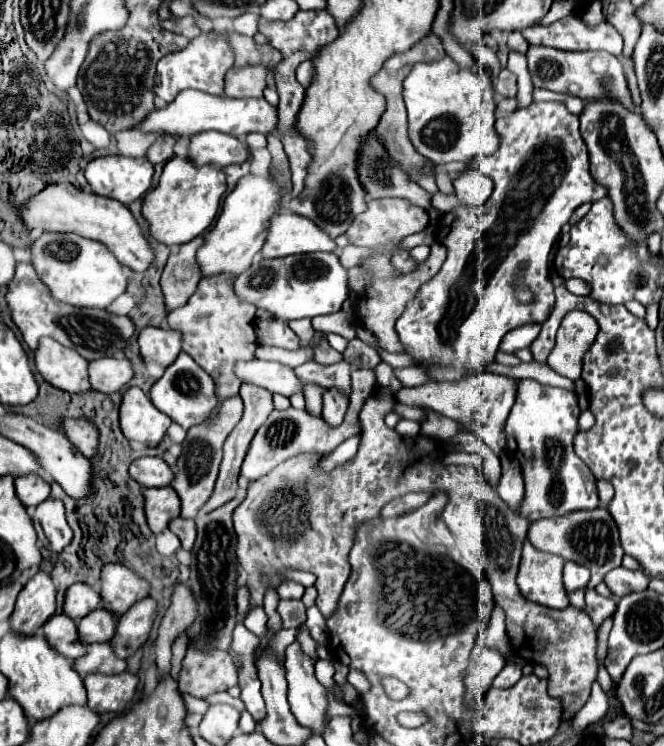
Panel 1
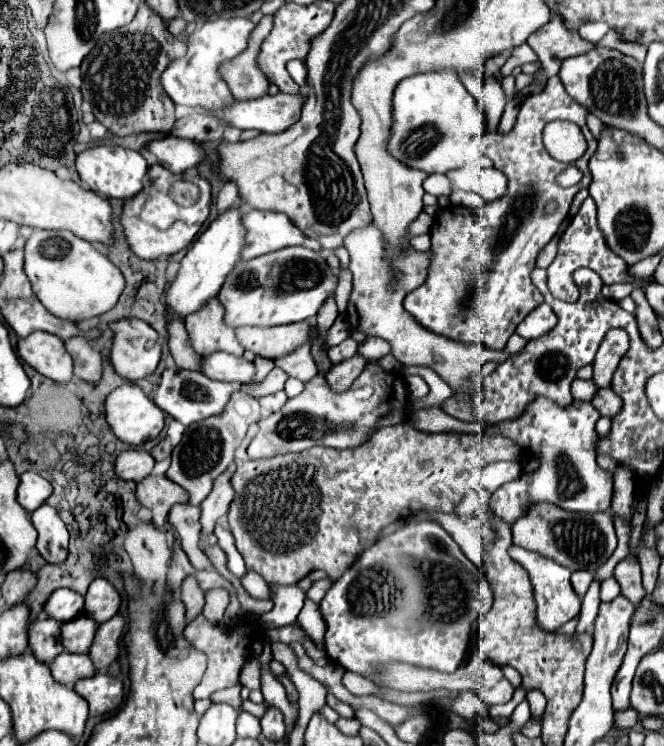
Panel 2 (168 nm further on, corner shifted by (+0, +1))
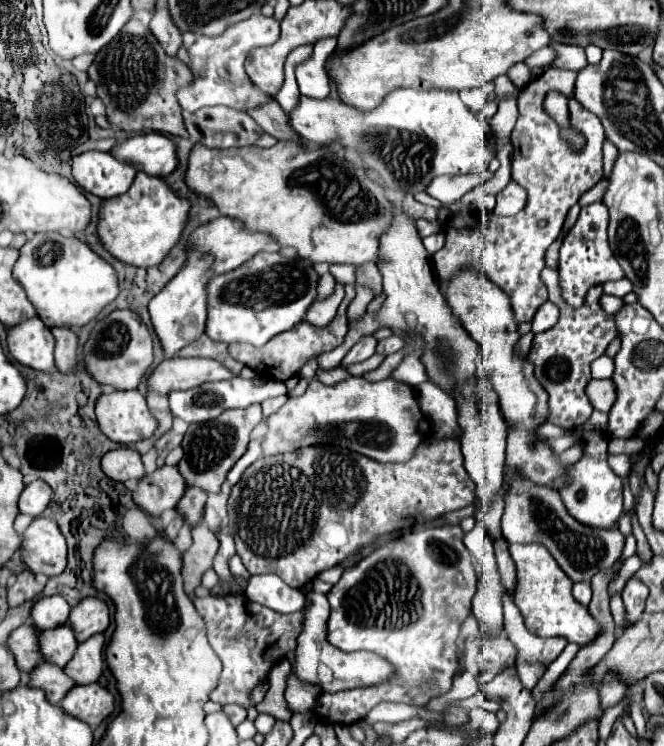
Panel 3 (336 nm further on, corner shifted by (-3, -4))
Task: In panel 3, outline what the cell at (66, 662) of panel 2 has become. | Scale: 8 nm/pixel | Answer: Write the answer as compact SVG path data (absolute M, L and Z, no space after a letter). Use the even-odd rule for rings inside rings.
M41 662L41 666L37 666L37 670L29 672L29 678L27 678L25 686L45 690L49 702L59 704L61 698L69 692L69 688L75 686L75 682L63 672L63 668L59 668L55 664Z

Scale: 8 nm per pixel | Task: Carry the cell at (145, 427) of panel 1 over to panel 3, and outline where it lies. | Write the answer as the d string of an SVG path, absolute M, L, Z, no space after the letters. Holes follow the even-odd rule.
M139 390L101 394L95 402L95 416L97 416L97 424L101 426L101 432L109 440L119 442L119 444L131 444L131 442L149 438L157 428L157 420L151 416L145 396Z

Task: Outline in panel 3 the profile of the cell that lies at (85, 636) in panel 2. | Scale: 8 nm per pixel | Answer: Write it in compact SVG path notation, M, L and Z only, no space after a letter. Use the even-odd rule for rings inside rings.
M69 624L53 628L53 630L45 630L39 634L39 646L41 646L41 654L45 662L53 662L57 666L65 666L75 650L77 650L77 640L75 634L71 630Z

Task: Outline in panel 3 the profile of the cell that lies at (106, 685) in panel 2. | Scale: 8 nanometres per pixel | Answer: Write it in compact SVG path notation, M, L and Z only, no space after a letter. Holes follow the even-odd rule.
M87 684L87 686L73 686L69 694L61 700L61 708L65 714L87 722L91 728L99 726L115 708L113 696L101 688L99 684Z

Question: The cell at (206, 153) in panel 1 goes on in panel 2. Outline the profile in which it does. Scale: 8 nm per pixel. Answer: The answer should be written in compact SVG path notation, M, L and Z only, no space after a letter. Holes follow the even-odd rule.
M164 137L158 141L152 141L148 145L148 151L152 151L158 157L158 163L170 169L172 173L184 173L186 169L196 167L204 157L204 147L190 139L180 137Z

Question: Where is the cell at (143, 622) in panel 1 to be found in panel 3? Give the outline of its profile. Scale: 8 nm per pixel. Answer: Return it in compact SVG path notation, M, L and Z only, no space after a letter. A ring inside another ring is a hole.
M95 634L93 638L81 642L77 648L79 650L77 650L75 658L67 662L65 672L77 684L97 682L101 676L101 670L103 670L103 648L105 648L103 634Z

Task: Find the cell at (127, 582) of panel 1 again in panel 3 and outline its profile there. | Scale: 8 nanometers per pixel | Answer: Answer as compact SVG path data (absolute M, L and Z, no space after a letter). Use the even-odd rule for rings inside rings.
M85 598L71 610L69 624L77 634L77 642L85 642L93 634L105 632L109 626L109 608L99 598Z

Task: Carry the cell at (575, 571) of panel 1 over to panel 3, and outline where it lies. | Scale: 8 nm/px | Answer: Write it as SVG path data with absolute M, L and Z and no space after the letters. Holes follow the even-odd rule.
M577 582L577 584L573 584L573 598L579 604L589 606L589 602L591 602L591 586L589 586L589 582Z

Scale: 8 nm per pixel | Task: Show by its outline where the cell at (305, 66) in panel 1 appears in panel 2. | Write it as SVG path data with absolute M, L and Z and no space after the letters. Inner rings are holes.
M290 61L288 65L286 65L286 69L288 69L288 73L290 73L290 77L302 87L304 83L306 83L306 67L302 65L302 61Z

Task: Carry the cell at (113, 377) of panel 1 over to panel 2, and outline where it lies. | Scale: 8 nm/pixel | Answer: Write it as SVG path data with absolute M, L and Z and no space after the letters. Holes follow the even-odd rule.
M72 337L66 343L74 359L74 375L88 383L98 383L102 379L102 355L82 337Z

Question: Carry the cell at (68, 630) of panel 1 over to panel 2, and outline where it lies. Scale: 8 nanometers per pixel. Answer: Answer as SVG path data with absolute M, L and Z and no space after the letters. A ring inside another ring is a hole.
M36 619L30 623L28 641L38 661L50 663L54 661L54 657L58 657L58 653L66 651L62 649L62 641L60 641L60 627L62 625L54 619L46 619L46 621Z

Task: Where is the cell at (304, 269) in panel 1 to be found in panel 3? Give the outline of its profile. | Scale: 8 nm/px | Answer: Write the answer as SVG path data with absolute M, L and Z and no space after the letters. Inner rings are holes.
M259 252L249 262L241 264L237 270L213 276L207 282L209 316L205 320L205 334L215 342L245 342L253 346L263 346L275 334L281 334L303 320L309 304L317 298L317 280L319 276L313 266L309 262L303 262L301 258L289 258L283 252Z

